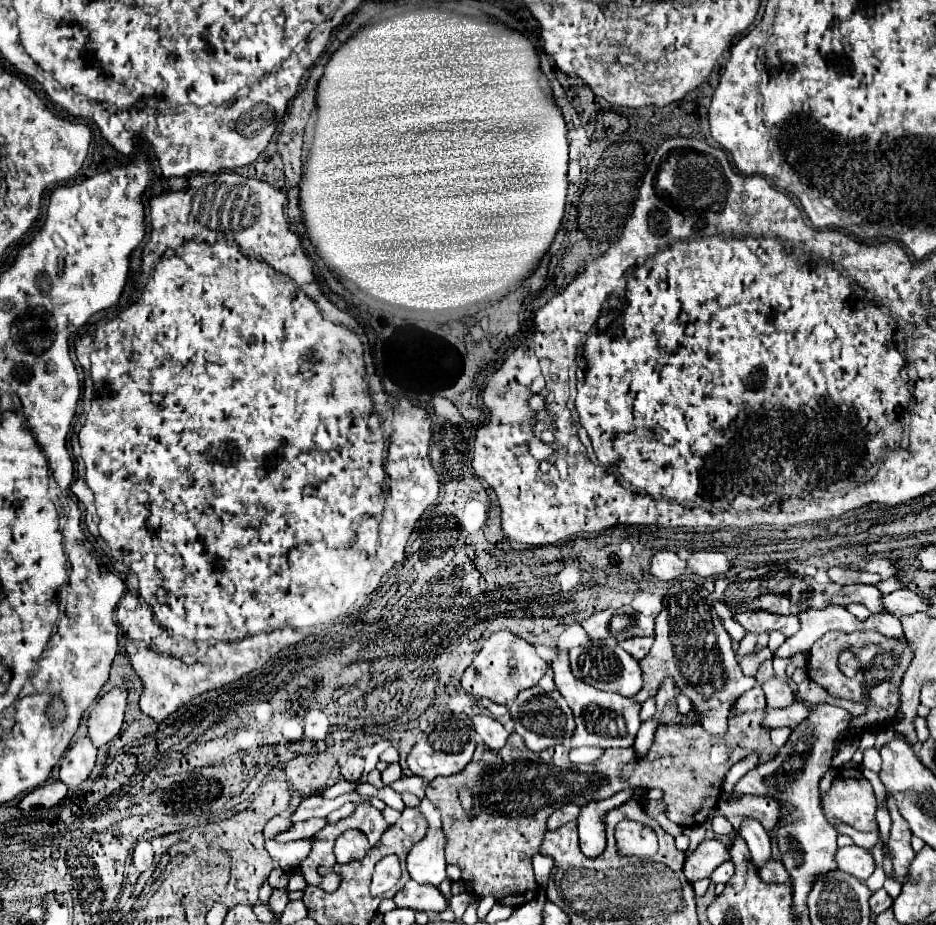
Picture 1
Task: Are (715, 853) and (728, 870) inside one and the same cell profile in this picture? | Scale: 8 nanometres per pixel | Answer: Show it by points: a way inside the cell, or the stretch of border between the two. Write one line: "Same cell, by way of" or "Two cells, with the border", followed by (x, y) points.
Two cells, with the border (709, 878), (714, 873), (714, 870), (716, 870), (716, 868), (720, 866), (720, 864), (723, 864), (724, 862), (726, 862), (726, 860), (731, 859)

